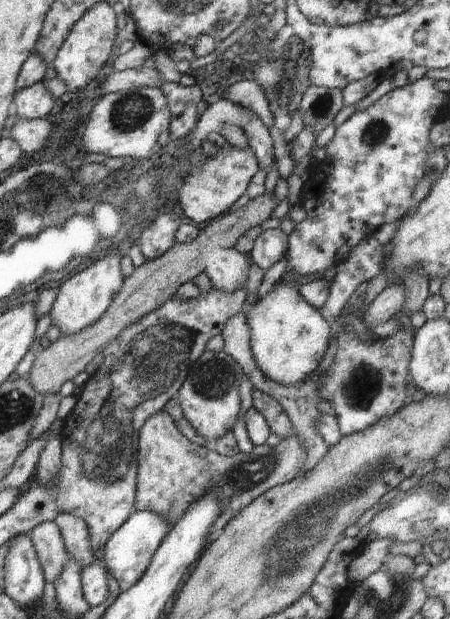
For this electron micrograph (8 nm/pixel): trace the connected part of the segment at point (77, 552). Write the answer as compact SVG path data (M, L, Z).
M59 513L54 521L59 527L69 557L76 560L83 569L96 563L97 559L91 546L90 532L82 519L72 514Z

